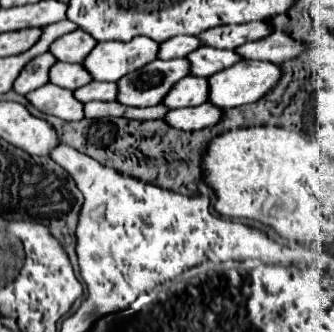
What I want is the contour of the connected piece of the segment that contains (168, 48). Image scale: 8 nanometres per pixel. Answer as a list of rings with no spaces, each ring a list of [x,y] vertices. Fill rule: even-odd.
[[[196,36],[170,38],[170,40],[166,40],[166,42],[160,44],[158,58],[162,58],[162,60],[172,60],[172,58],[182,58],[182,56],[186,58],[198,46],[200,46],[200,40]]]

